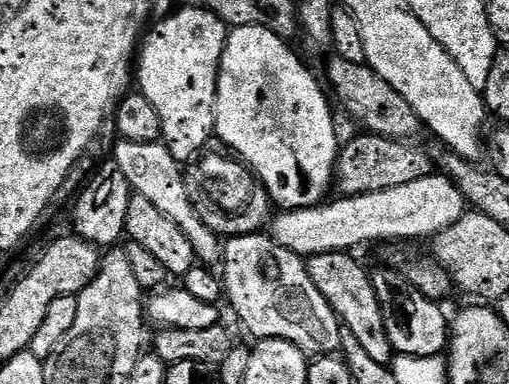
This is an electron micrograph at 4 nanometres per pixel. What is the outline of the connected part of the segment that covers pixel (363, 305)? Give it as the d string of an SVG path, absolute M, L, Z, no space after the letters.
M350 252L318 253L315 257L306 258L307 270L321 295L333 307L339 317L342 328L357 339L357 343L377 363L390 366L393 361L393 350L389 343L389 335L385 331L385 315L381 311L381 303L377 291L371 282L371 273L363 270L354 261Z

